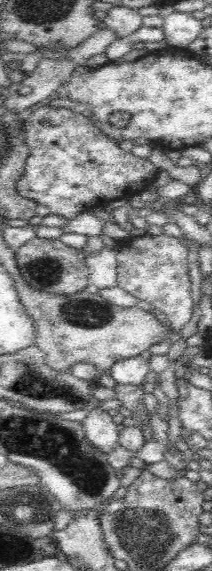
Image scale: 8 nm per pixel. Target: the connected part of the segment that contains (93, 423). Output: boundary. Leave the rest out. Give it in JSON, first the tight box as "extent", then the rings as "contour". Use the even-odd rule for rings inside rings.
{"extent":[82,403,118,453],"contour":[[[101,403],[89,411],[88,416],[82,421],[85,427],[87,441],[91,441],[101,451],[109,453],[118,445],[118,424],[113,421],[110,413],[103,409]]]}

